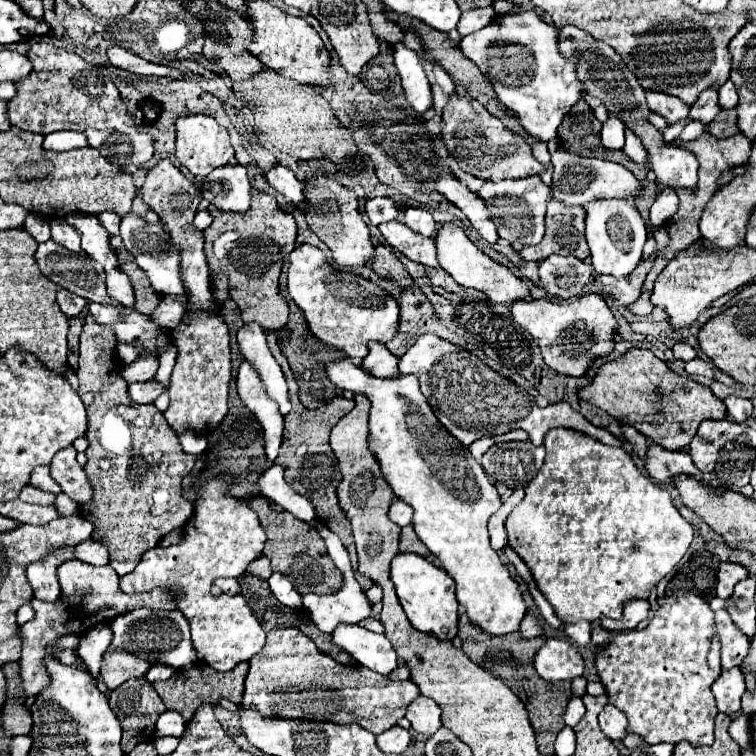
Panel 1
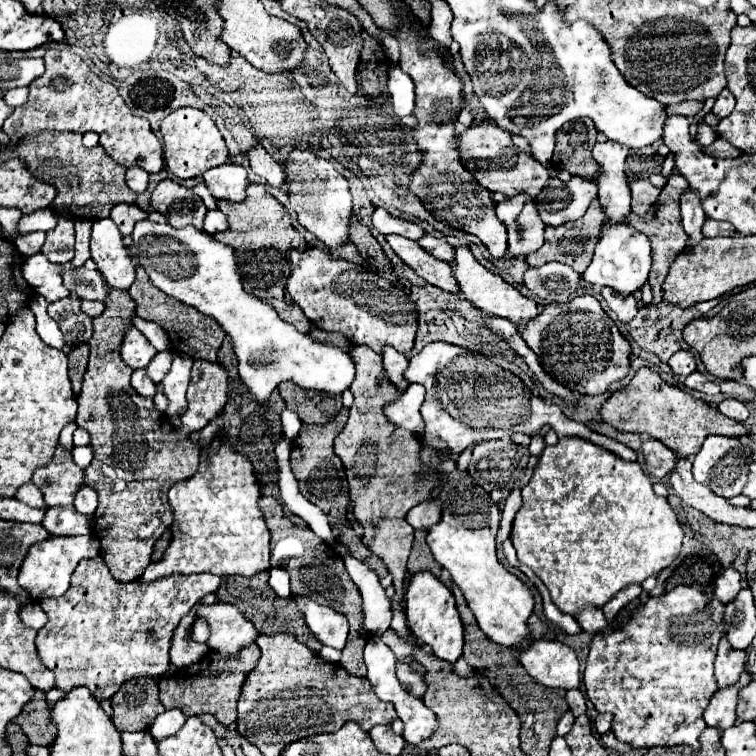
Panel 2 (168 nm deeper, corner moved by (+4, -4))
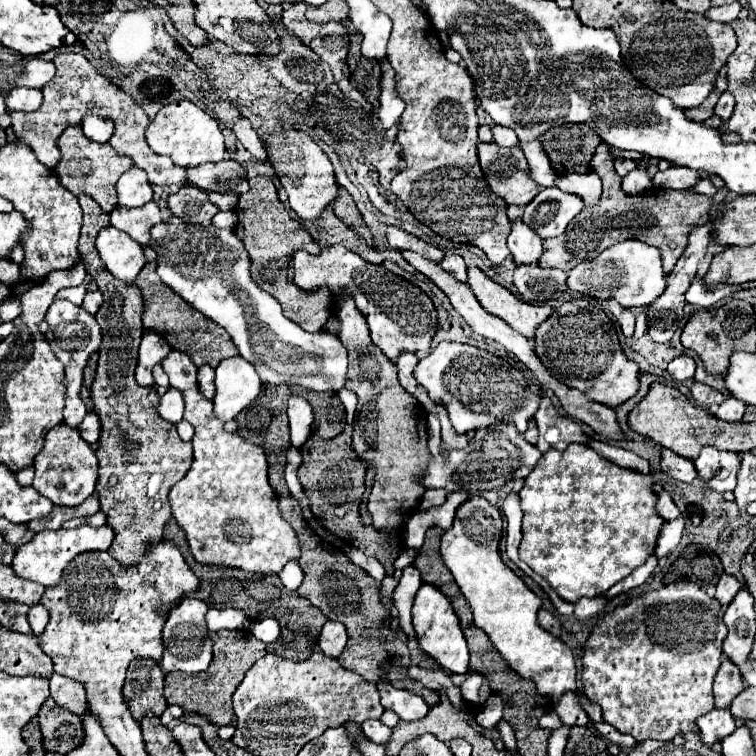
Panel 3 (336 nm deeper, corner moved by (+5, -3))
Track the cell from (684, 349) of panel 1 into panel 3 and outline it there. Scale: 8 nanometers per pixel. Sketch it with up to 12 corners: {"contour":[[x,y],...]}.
{"contour":[[679,355],[669,363],[667,373],[677,381],[695,375],[695,361]]}

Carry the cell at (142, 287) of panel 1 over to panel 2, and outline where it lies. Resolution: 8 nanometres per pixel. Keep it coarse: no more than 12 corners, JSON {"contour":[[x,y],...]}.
{"contour":[[136,268],[136,314],[170,334],[170,352],[218,362],[222,326]]}

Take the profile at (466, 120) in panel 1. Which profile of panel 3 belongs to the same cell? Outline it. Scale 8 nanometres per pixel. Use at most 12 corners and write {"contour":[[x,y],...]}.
{"contour":[[479,143],[489,187],[509,205],[541,191],[519,147]]}

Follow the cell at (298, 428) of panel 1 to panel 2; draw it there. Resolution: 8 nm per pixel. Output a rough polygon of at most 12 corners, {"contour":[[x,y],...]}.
{"contour":[[348,408],[302,424],[290,452],[300,492],[330,518],[338,542],[384,578],[346,522],[348,482],[332,450]]}

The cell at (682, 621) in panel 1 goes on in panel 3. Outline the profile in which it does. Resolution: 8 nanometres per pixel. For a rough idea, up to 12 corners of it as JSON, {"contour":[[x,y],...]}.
{"contour":[[677,581],[607,611],[583,691],[619,733],[699,733],[723,607]]}

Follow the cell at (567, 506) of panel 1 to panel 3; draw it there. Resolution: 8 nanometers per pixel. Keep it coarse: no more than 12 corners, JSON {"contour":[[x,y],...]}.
{"contour":[[573,443],[519,491],[521,561],[569,603],[655,551],[651,475]]}

